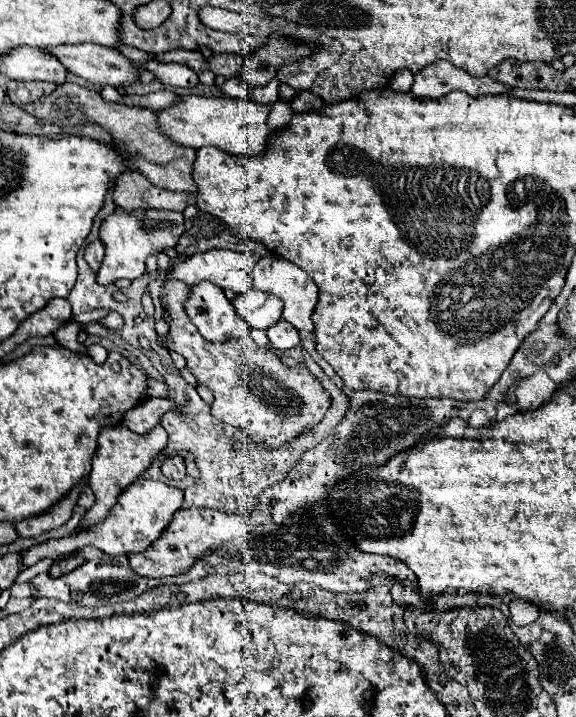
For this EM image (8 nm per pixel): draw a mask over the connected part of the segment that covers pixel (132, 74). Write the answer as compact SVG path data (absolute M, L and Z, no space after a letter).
M60 44L60 48L46 48L46 52L54 54L72 74L78 74L92 84L122 88L128 82L136 82L136 68L132 68L132 62L118 50L98 44Z

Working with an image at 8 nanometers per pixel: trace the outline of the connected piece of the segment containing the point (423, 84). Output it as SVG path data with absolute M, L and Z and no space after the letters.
M438 60L416 74L410 92L414 92L420 98L436 98L452 90L462 90L470 96L484 96L484 94L506 94L508 86L488 76L482 78L470 76L462 68L456 68L446 60Z

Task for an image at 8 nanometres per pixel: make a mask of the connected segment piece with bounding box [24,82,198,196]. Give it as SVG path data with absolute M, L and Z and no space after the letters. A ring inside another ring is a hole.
M66 82L62 86L56 86L52 94L26 104L24 110L44 122L54 122L58 126L76 126L76 124L86 124L86 122L102 124L112 134L114 142L120 148L124 148L124 152L136 164L138 172L144 174L152 184L164 190L182 190L192 196L196 196L198 192L196 182L192 180L192 164L196 160L196 150L188 146L172 144L172 140L168 140L160 132L156 110L152 108L108 102L94 90Z

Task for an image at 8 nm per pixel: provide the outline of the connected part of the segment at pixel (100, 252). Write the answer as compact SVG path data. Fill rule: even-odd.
M94 240L92 244L88 244L84 258L90 264L92 272L96 272L100 268L100 264L102 264L102 258L104 258L104 244L102 244L102 240Z

